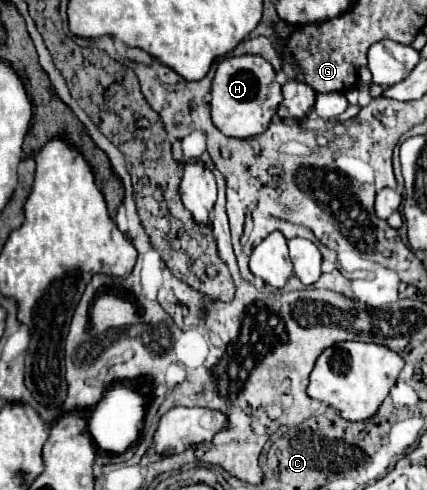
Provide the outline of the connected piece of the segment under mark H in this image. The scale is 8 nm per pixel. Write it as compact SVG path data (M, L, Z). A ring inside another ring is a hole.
M229 56L219 62L211 88L211 118L225 136L253 138L263 134L277 114L281 102L281 82L277 80L277 72L265 58Z

